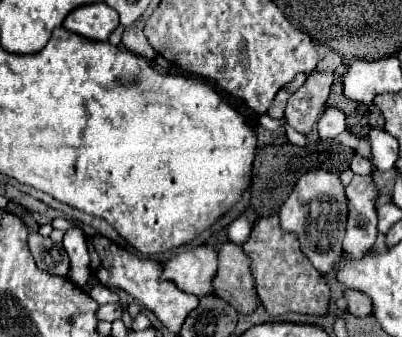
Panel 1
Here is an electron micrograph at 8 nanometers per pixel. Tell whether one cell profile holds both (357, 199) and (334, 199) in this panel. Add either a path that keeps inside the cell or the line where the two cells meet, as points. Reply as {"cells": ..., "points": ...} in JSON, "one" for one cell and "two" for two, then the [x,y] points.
{"cells":"two","points":[[344,253],[343,241],[344,236],[346,235],[349,214],[345,187]]}

